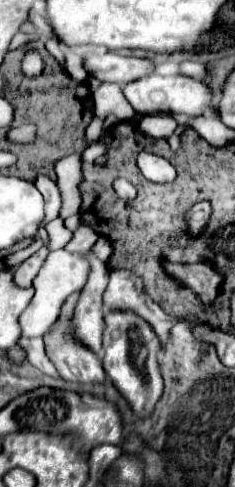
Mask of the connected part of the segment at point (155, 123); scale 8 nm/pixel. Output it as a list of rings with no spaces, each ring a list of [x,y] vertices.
[[[144,116],[140,122],[140,130],[150,134],[152,138],[168,138],[176,130],[176,120],[172,116]]]

